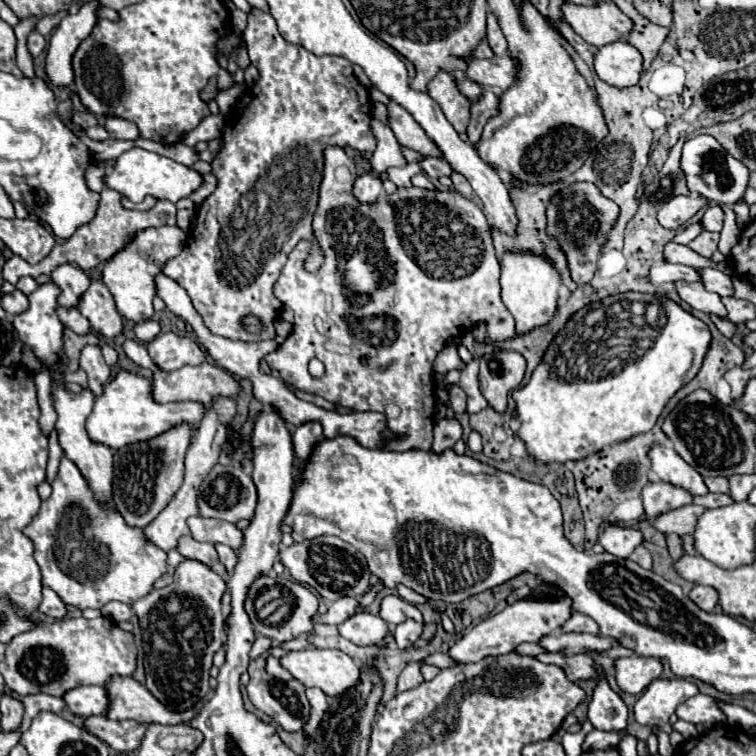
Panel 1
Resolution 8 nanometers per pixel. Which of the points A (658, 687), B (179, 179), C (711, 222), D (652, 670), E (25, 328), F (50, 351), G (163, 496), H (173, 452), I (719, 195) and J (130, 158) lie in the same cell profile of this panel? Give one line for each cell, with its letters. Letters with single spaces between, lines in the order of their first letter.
A
B J
C
D
E F
G H
I

